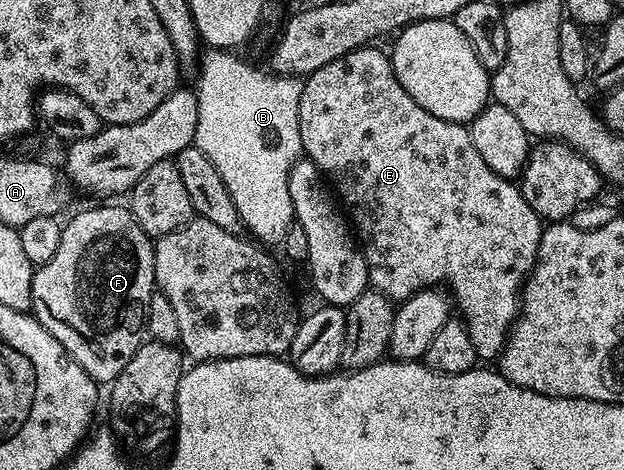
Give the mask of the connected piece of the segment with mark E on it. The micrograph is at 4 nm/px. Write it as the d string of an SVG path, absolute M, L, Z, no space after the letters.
M378 46L352 50L328 62L328 66L320 66L320 70L316 70L311 76L305 77L298 107L300 142L305 159L311 160L316 165L319 172L332 185L337 199L348 209L349 223L360 241L362 255L365 256L366 265L368 265L369 287L382 292L389 300L401 302L422 288L445 286L457 311L458 308L462 311L461 319L472 338L472 346L476 350L479 361L497 361L502 354L502 347L506 344L506 337L510 335L510 327L514 325L522 307L522 286L526 283L526 278L534 269L535 264L538 263L538 247L542 241L544 222L538 217L536 210L532 210L532 206L524 202L521 187L514 180L505 180L503 176L496 174L496 170L492 170L492 166L488 166L488 162L480 158L476 146L472 146L469 127L466 124L454 124L451 120L441 120L436 118L436 114L424 110L424 106L415 102L408 94L408 90L400 86L394 67L390 64L389 55L374 47Z

